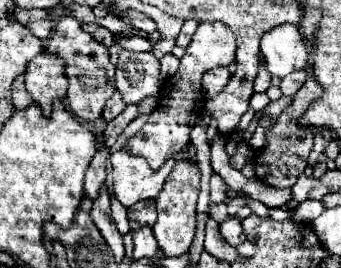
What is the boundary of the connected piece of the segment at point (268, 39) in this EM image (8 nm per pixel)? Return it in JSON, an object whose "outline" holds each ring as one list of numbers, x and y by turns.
{"outline":[[292,24,272,28,268,34,264,34,260,50,266,70,278,78,284,78,296,70,304,70,310,56,298,26]]}

